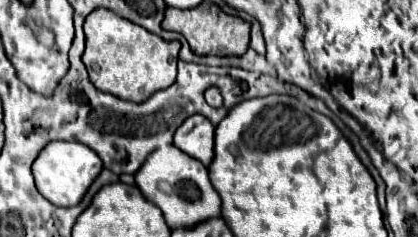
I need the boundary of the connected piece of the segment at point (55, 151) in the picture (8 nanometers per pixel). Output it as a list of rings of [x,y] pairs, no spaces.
[[[52,141],[48,143],[32,165],[36,189],[56,207],[74,207],[82,201],[88,187],[104,169],[102,159],[86,145],[76,141]]]

